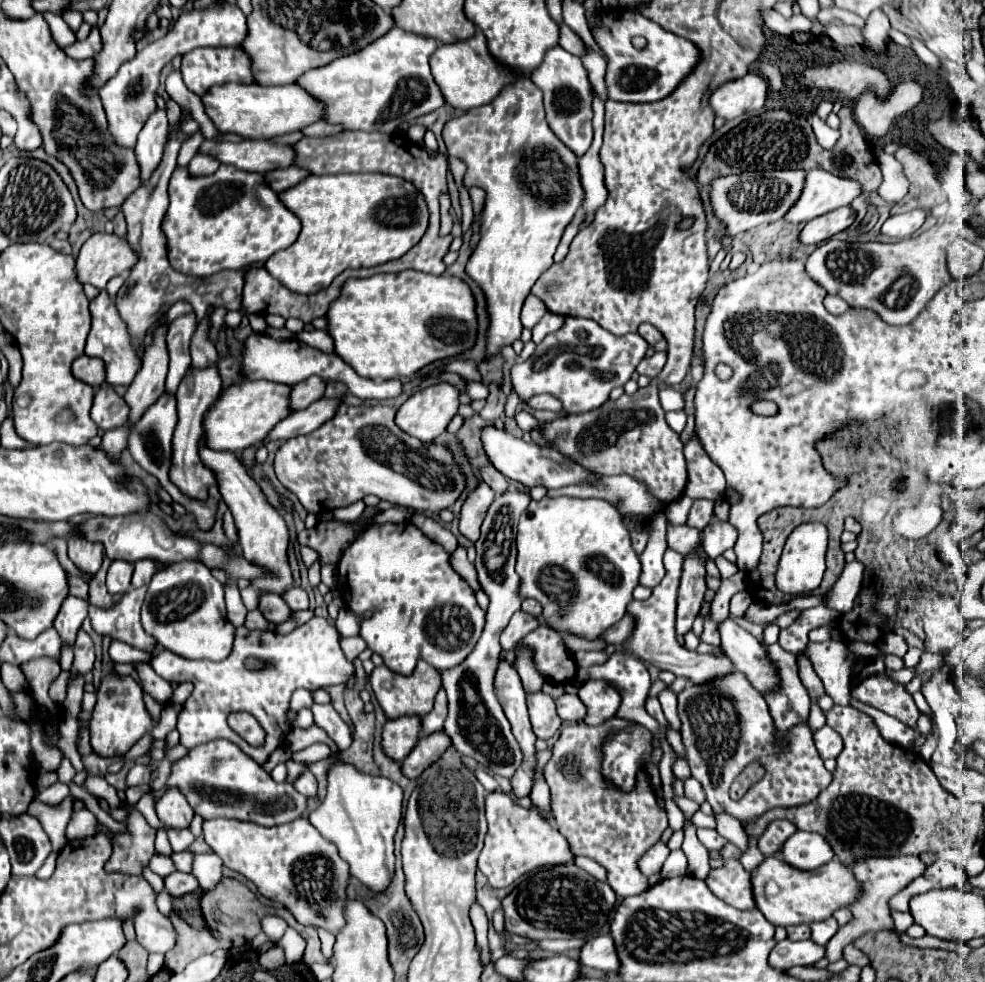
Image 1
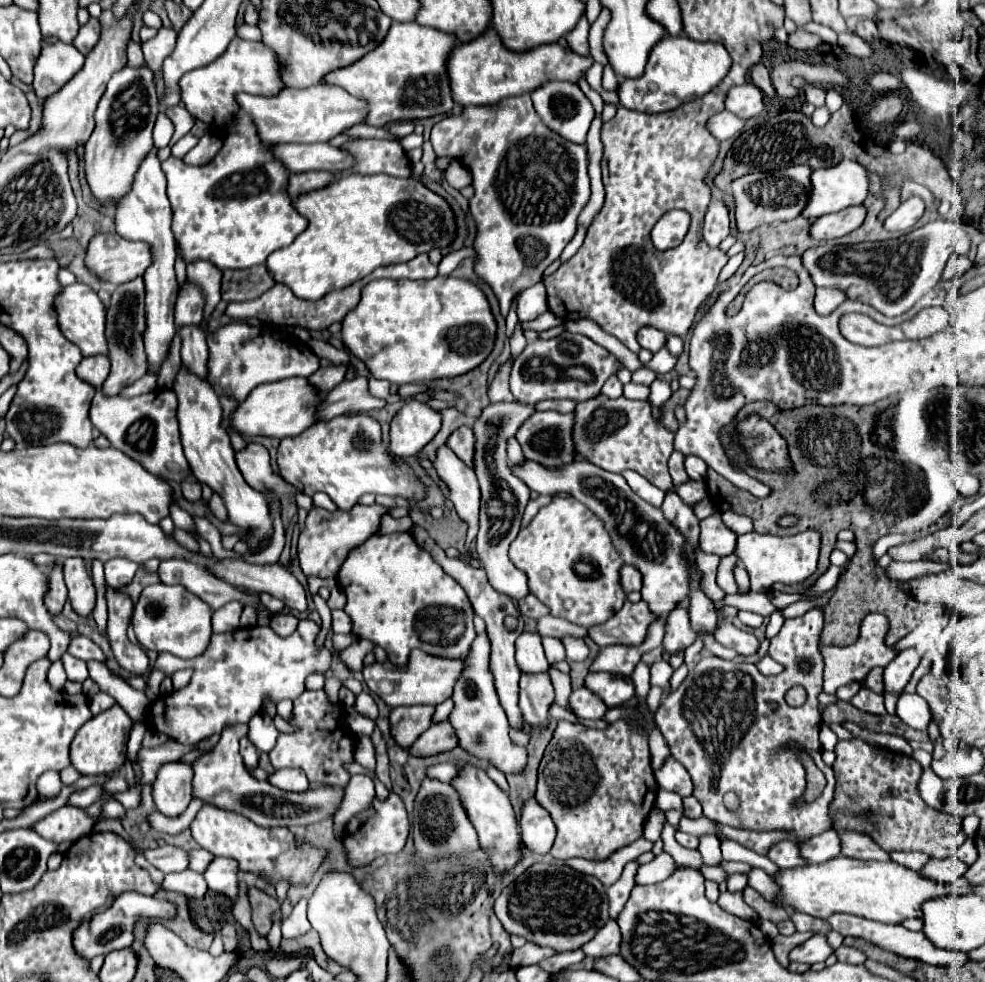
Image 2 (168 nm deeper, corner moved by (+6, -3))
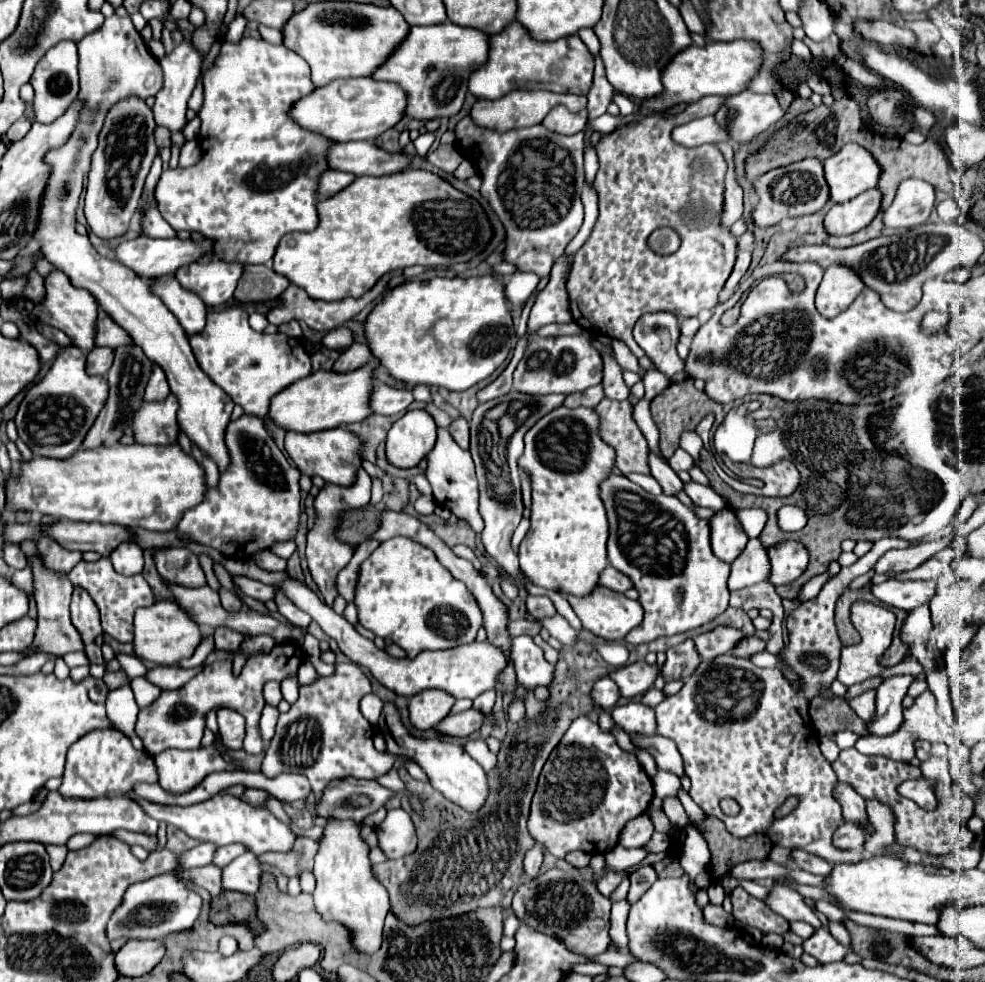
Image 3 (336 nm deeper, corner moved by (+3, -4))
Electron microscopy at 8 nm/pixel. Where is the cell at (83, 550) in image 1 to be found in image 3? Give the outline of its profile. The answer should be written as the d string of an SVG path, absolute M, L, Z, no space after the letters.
M77 588L73 592L73 602L71 602L71 622L75 624L77 632L83 638L85 644L85 656L89 658L91 664L101 664L101 648L95 644L95 638L103 632L101 622L99 622L99 610L91 596Z

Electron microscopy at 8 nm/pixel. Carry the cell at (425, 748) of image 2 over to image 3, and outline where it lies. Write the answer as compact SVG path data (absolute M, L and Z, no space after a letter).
M469 708L465 712L459 714L449 714L443 722L437 724L437 730L447 734L447 736L457 736L457 738L467 738L469 734L473 734L475 730L481 728L483 724L483 714L479 714L479 710Z

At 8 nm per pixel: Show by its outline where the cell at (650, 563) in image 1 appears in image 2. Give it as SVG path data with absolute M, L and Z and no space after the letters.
M624 565L620 569L620 575L622 575L622 587L626 593L630 591L640 591L642 589L642 577L640 577L640 571L632 565Z

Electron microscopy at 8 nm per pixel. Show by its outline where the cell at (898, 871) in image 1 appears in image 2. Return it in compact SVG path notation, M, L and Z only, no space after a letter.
M842 831L840 833L842 841L842 855L844 857L854 857L862 861L890 861L890 855L882 851L870 837L854 833L854 831Z

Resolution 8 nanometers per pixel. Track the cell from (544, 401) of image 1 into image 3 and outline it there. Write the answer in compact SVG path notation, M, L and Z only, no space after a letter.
M603 384L599 386L591 386L579 394L569 394L567 400L565 400L565 406L567 408L577 408L577 406L597 406L601 400L605 398L605 392L603 392Z

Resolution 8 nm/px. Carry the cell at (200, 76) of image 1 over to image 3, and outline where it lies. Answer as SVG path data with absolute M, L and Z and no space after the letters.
M245 36L239 44L229 44L223 42L221 46L221 54L217 56L215 64L211 70L205 72L203 76L203 88L205 88L205 100L203 106L199 110L199 118L201 118L201 132L199 136L203 136L199 140L203 156L199 160L199 164L191 166L191 168L177 168L177 170L165 170L159 178L159 184L155 188L155 198L159 204L159 212L161 216L171 224L173 230L197 230L207 238L215 238L215 252L221 260L225 262L245 262L245 264L265 264L273 258L276 252L279 240L289 234L289 232L311 232L317 228L319 222L319 214L317 214L317 202L319 202L319 194L315 194L315 186L319 184L319 174L323 174L323 170L327 170L327 150L331 150L331 146L335 142L327 142L327 138L323 138L321 134L311 134L311 130L303 130L299 124L295 124L289 118L289 110L291 106L299 100L305 98L307 94L311 94L315 90L313 82L311 82L311 74L309 74L309 66L307 62L297 56L293 50L287 50L287 46L279 44L269 44L265 40L255 40Z

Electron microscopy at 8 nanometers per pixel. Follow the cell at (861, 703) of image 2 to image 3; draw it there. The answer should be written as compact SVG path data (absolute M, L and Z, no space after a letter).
M869 690L869 692L863 692L861 696L849 700L849 706L855 710L855 714L861 718L861 720L869 720L871 714L875 712L875 692Z

